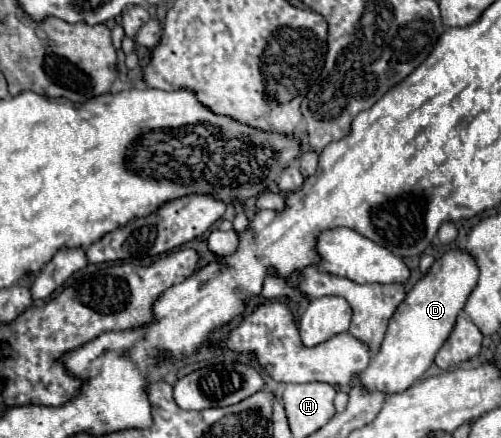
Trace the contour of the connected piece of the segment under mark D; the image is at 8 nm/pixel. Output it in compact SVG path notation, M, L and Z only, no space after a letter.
M450 249L436 259L392 315L380 351L372 355L370 365L360 375L362 385L372 391L400 393L418 381L452 333L456 317L464 309L464 301L468 301L468 293L472 293L478 275L480 269L476 269L476 261L462 249Z

